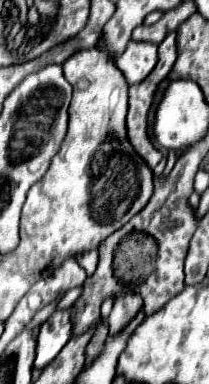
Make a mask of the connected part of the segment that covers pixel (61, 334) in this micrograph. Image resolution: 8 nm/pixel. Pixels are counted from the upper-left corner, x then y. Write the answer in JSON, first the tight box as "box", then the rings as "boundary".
{"box":[35,310,73,368],"boundary":[[[57,310],[47,322],[43,322],[37,336],[35,368],[45,368],[73,336],[73,320],[69,310]]]}

